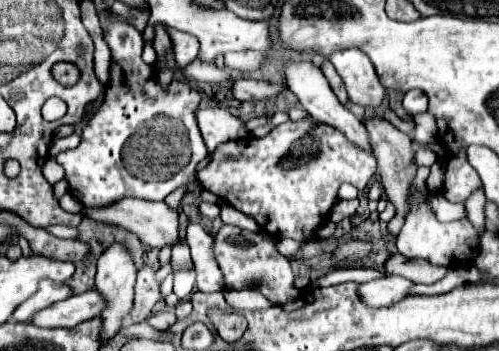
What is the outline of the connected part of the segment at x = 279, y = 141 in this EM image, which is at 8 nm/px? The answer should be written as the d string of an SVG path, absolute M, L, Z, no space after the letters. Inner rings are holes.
M304 118L280 124L264 138L246 136L220 144L212 152L212 162L198 172L198 178L206 190L254 218L276 240L292 238L304 248L314 230L328 220L338 202L340 184L350 182L364 190L376 172L378 162L370 152L350 142L340 130Z

